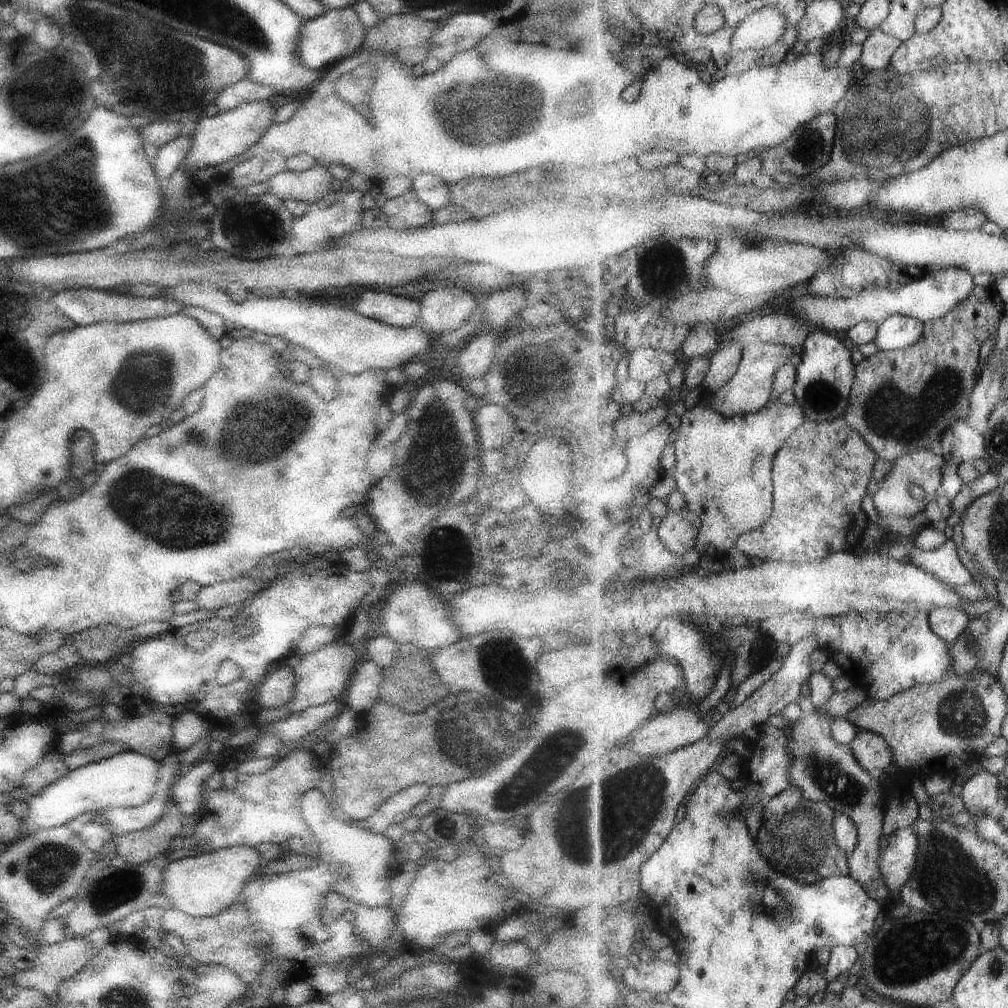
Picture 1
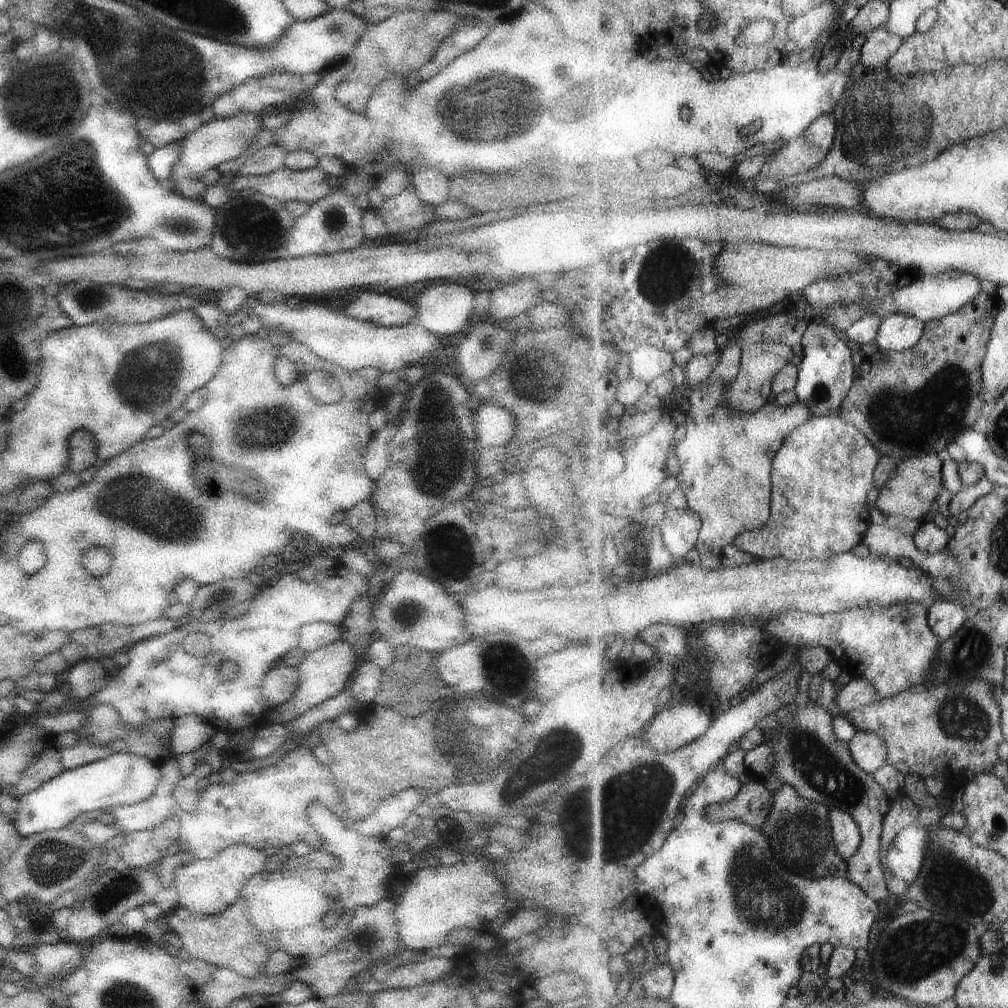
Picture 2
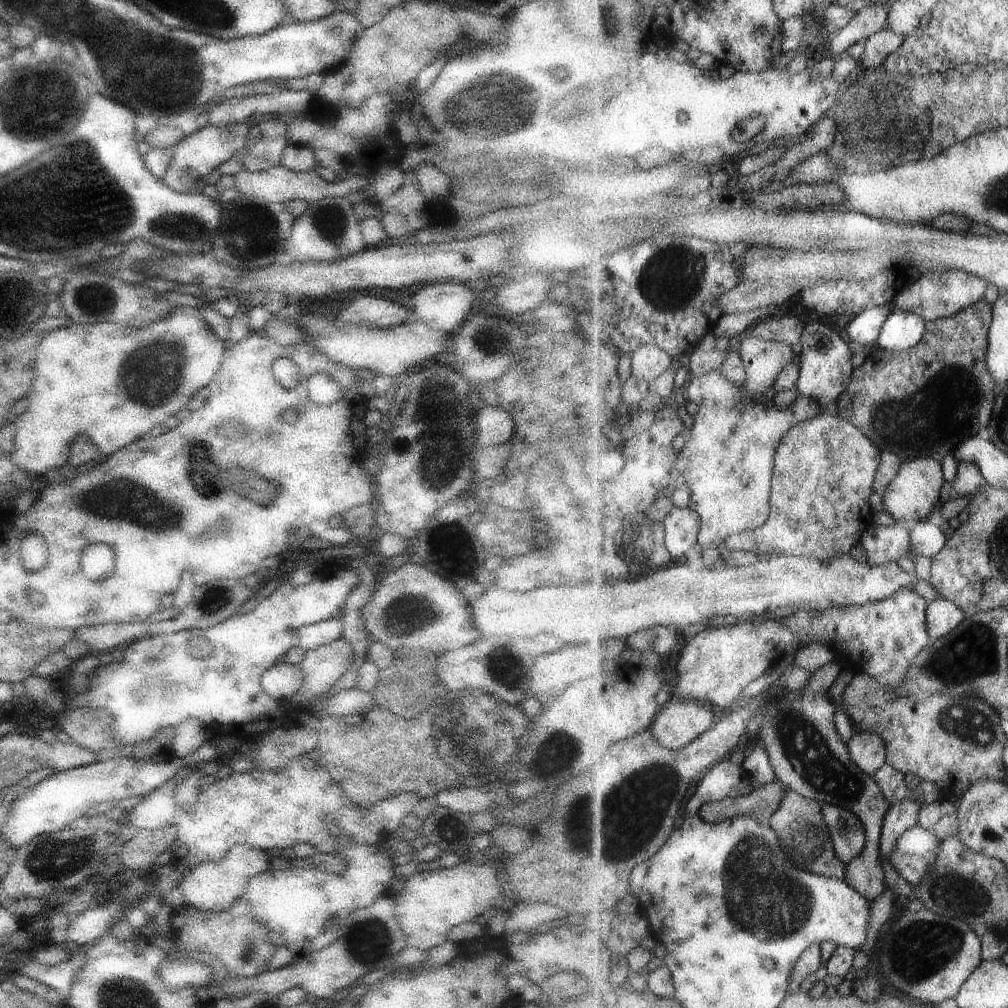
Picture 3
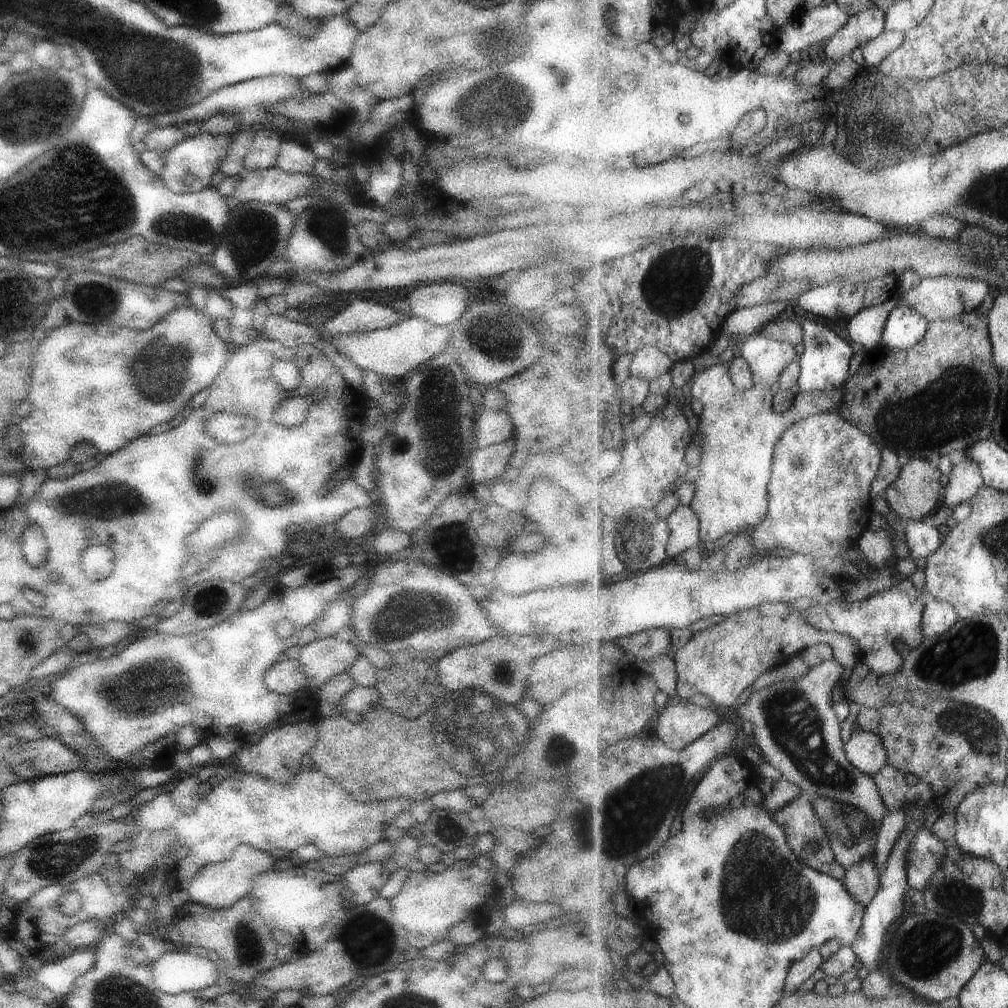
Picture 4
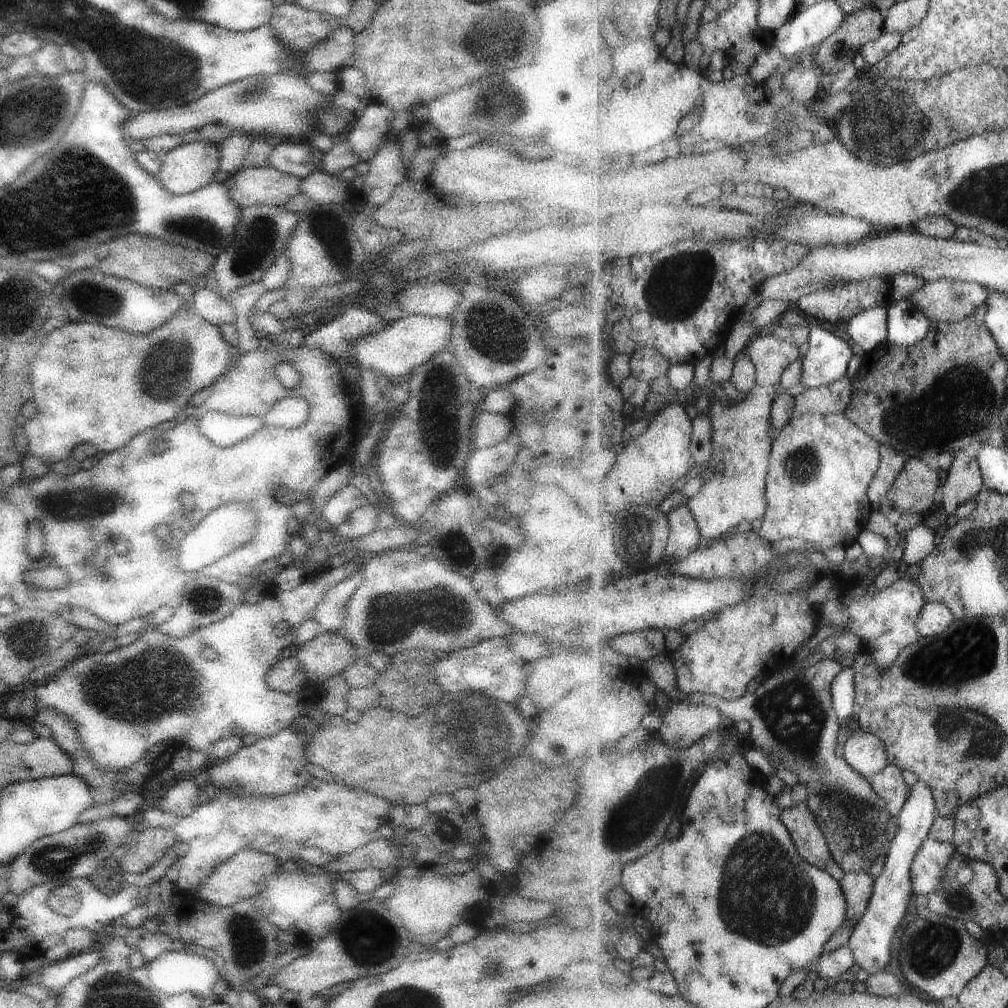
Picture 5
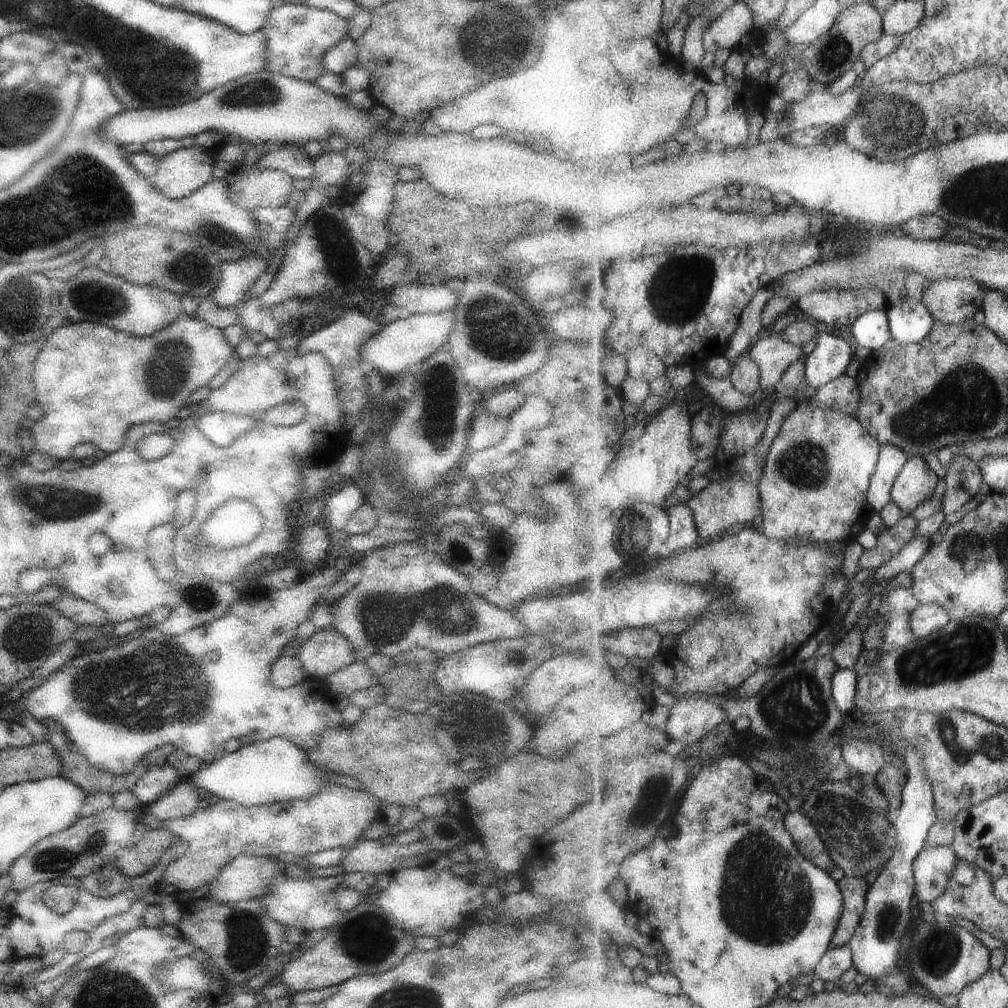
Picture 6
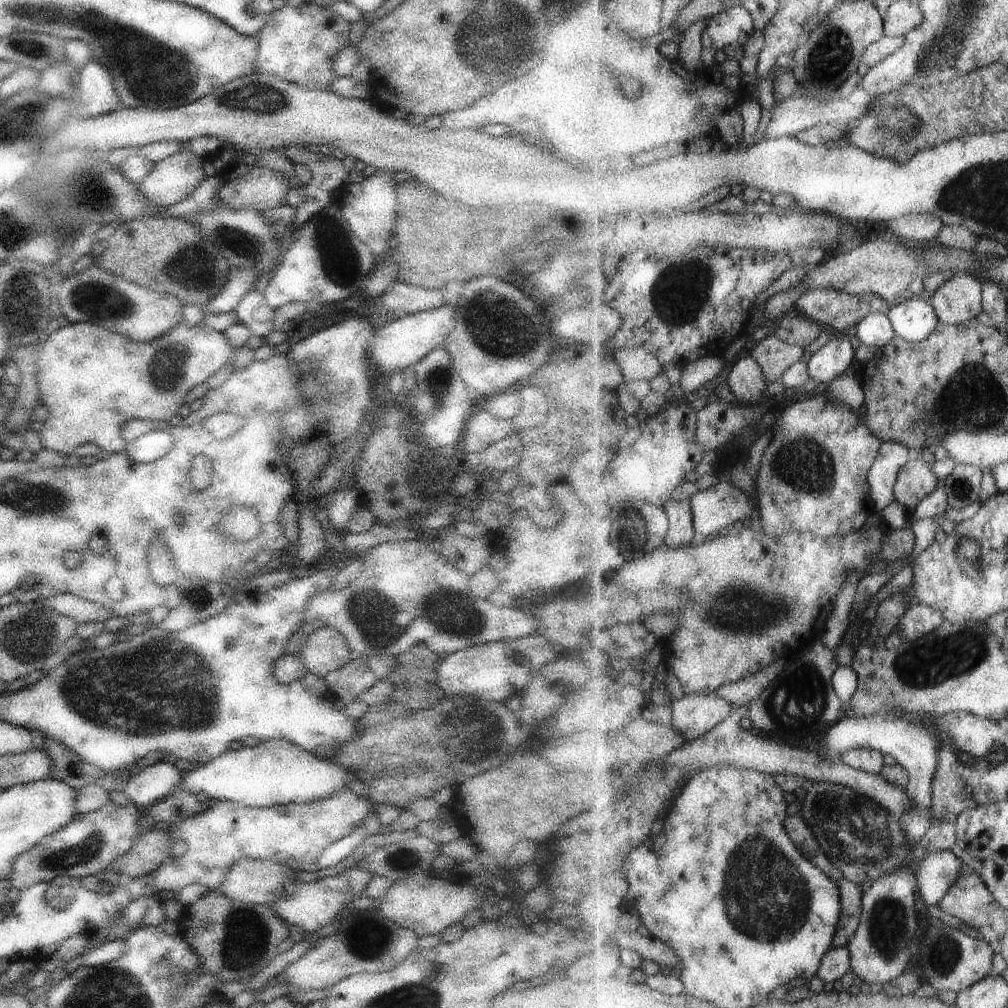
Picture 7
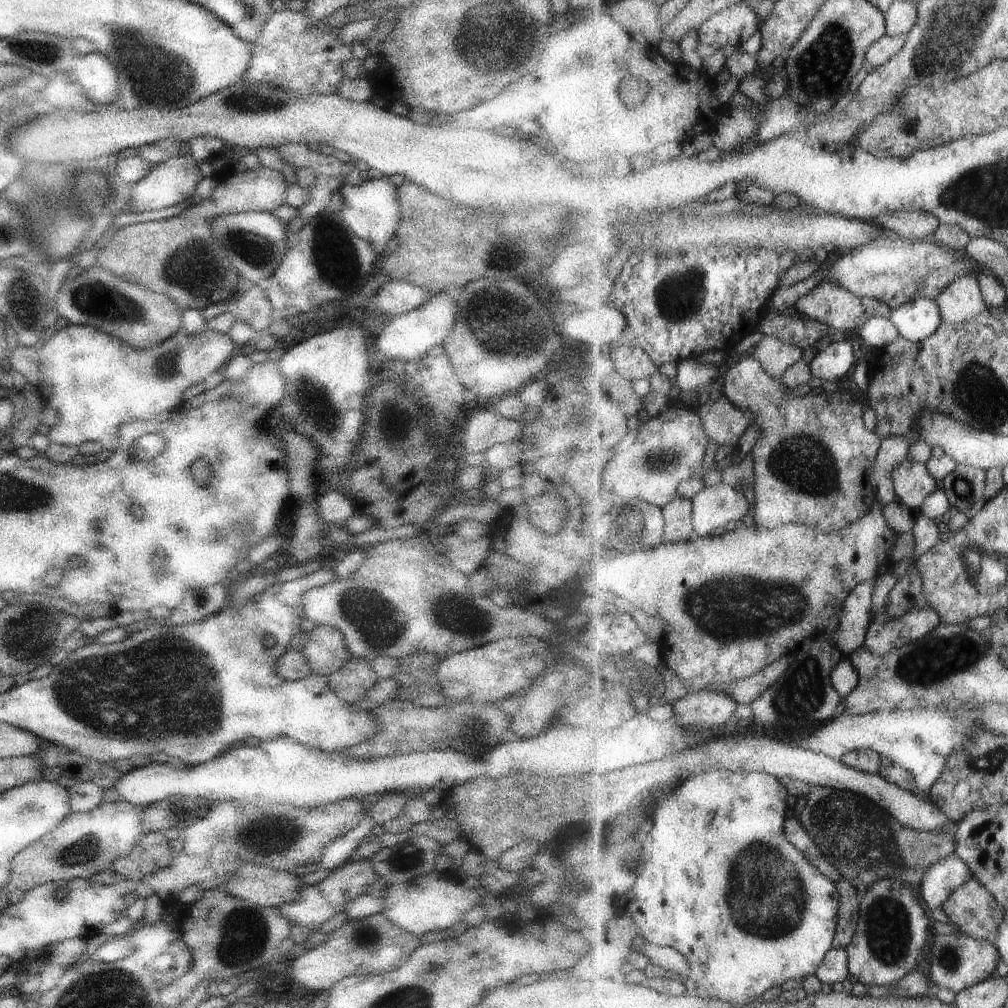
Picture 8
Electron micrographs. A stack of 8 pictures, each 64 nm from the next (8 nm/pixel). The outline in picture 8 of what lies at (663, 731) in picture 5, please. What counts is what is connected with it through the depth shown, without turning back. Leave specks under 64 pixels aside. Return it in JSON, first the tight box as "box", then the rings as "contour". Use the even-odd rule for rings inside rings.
{"box":[673,689,738,730],"contour":[[[705,689],[689,693],[673,703],[675,719],[679,724],[695,726],[701,730],[711,730],[731,721],[738,702],[725,692]]]}

